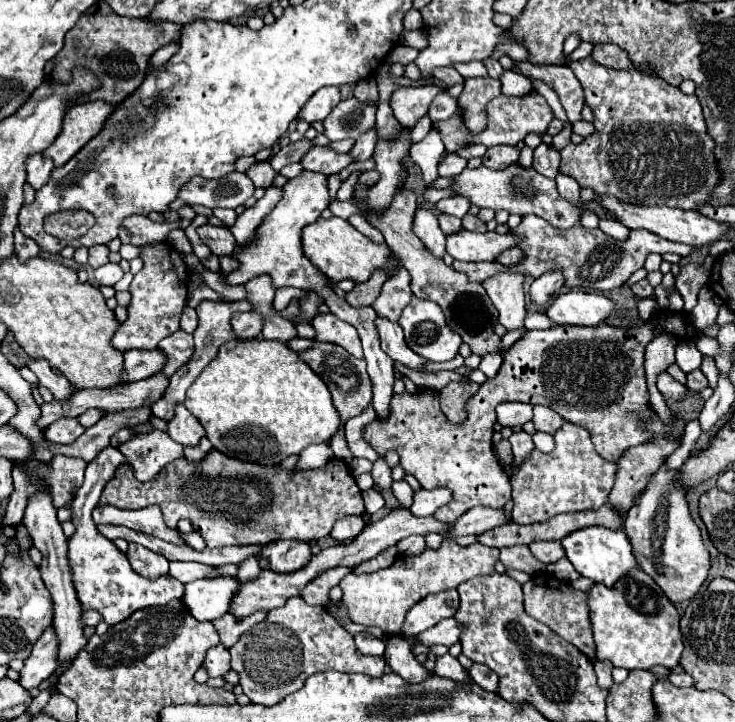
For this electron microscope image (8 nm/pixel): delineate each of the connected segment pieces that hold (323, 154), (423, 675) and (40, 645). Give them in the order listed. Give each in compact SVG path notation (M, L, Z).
M314 146L310 148L300 164L304 166L304 170L312 170L312 172L322 172L322 174L334 174L344 170L350 162L354 162L348 154L338 154L326 146Z
M392 636L388 640L384 660L392 668L394 674L398 674L400 678L404 678L410 684L418 684L430 676L430 672L422 664L416 662L412 648L408 646L406 638L402 636Z
M54 626L46 628L38 642L32 648L30 658L24 662L20 672L20 684L24 688L36 688L42 680L46 680L58 666L58 636Z

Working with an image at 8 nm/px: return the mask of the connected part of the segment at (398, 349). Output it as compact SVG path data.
M382 316L376 318L376 328L378 328L378 336L380 336L380 342L382 342L382 350L396 362L402 362L410 368L416 368L420 370L426 360L416 356L404 342L404 334L402 334L402 326L398 322L392 322L392 320L386 320Z

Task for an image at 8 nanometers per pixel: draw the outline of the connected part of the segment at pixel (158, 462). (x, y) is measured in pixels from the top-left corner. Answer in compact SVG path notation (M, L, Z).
M162 430L146 432L146 436L134 436L126 444L120 444L118 450L134 468L134 478L142 482L152 480L166 464L184 454L182 446L170 440L168 432Z

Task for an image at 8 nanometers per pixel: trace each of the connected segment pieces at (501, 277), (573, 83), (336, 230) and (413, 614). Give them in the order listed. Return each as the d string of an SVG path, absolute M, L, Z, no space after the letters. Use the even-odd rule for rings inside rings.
M500 272L484 282L484 288L500 312L498 322L508 330L522 330L526 320L526 308L524 308L524 288L522 288L522 274L510 274Z
M514 62L514 70L522 76L542 80L548 84L560 98L560 104L566 110L570 122L580 120L580 112L584 106L584 92L578 84L570 66L556 66L556 64L532 64L532 62Z
M336 216L328 218L328 220L318 218L310 226L302 228L302 248L304 248L304 254L310 256L312 264L318 270L322 270L326 276L330 276L330 280L334 280L334 282L340 282L344 278L364 282L370 278L370 274L376 268L386 268L388 258L392 256L392 252L386 244L382 244L382 246L374 244L370 238L360 234L348 220L342 220Z
M446 590L440 594L430 594L420 600L406 616L406 624L402 628L402 636L416 636L438 624L444 618L452 618L458 612L458 592Z

